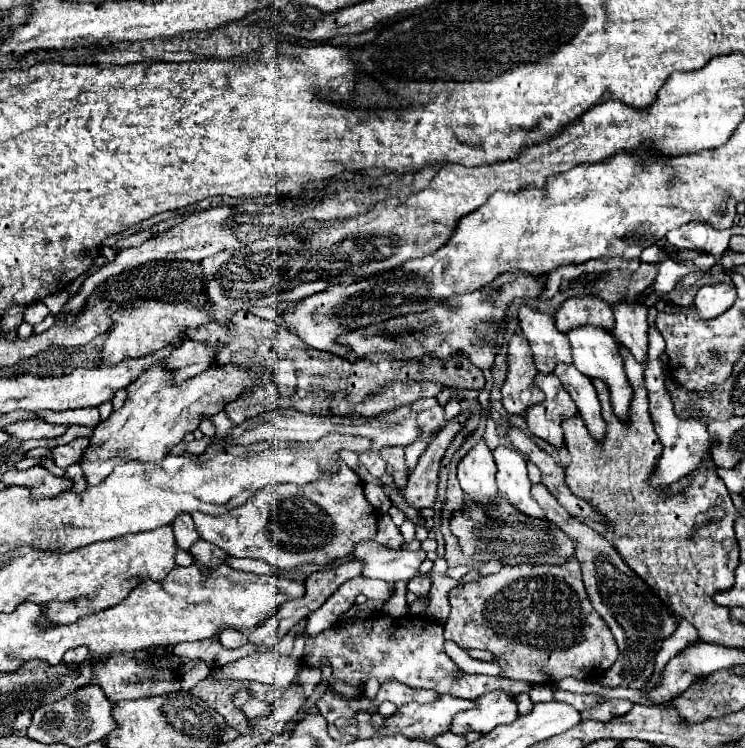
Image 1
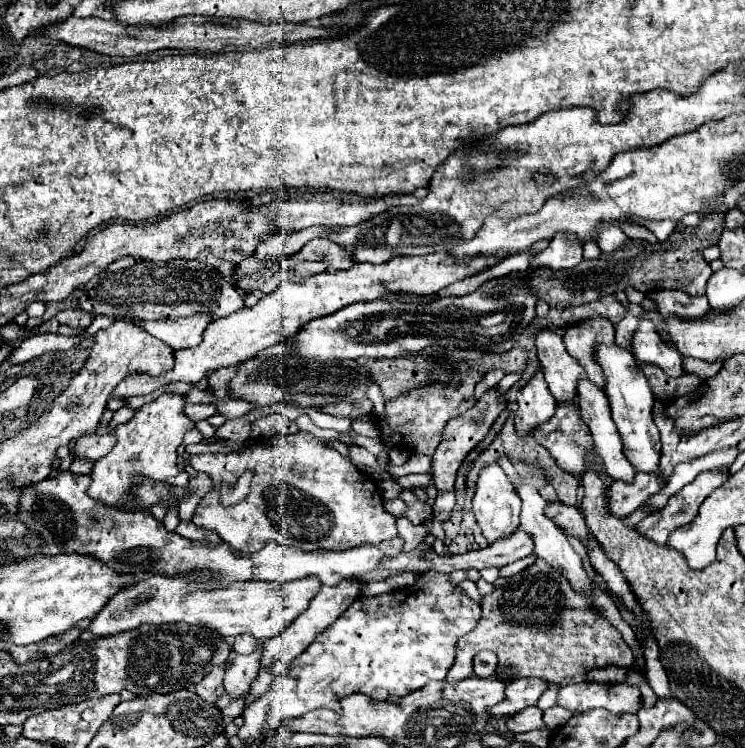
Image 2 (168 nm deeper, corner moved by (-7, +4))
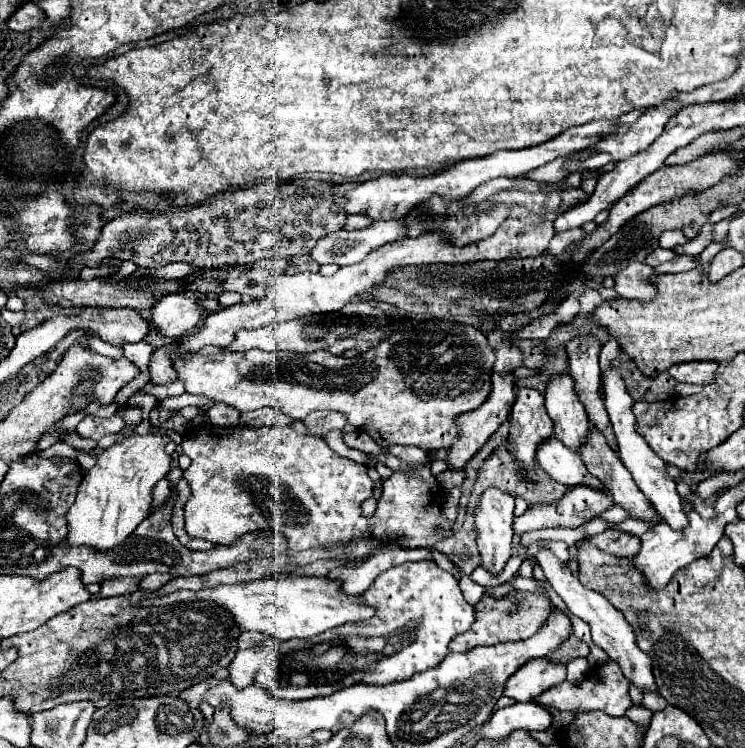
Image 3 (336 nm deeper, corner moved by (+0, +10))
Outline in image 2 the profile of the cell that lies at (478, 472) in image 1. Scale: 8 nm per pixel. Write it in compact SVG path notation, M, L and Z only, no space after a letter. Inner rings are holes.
M490 462L480 470L478 482L476 482L476 492L472 498L472 510L476 514L476 520L486 536L488 542L494 542L498 538L504 538L516 530L520 524L520 496L516 494L512 482L504 474L504 470L498 466L498 462Z

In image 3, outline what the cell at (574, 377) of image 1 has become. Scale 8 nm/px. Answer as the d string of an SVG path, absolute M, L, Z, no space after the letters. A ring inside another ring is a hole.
M589 426L589 442L581 448L581 460L585 462L587 470L603 482L603 486L611 494L611 500L613 500L615 506L621 506L635 520L645 520L645 522L651 522L651 524L659 524L659 514L653 510L649 500L641 492L637 492L637 484L633 482L633 476L629 474L629 470L625 470L619 456L609 448L609 444L605 442L605 436L599 430L595 430L593 426Z

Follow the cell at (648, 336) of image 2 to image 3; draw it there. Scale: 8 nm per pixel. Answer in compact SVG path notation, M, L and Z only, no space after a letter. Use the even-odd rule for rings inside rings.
M685 362L685 364L677 364L669 368L669 374L677 380L677 382L689 382L689 384L709 384L715 378L715 370L717 370L717 362Z

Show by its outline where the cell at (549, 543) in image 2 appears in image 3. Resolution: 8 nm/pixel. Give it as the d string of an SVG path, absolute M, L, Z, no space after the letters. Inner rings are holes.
M541 548L537 554L537 562L545 572L545 578L549 580L549 584L553 586L553 590L561 596L561 600L567 604L569 612L581 620L585 620L591 626L591 638L593 642L605 650L605 654L615 660L623 672L623 676L629 680L629 684L633 684L635 688L639 688L641 692L657 692L657 684L651 672L651 658L637 646L635 642L635 634L633 628L629 626L629 622L625 622L625 616L611 606L611 602L607 598L601 598L601 594L587 590L577 578L573 578L573 574L569 574L565 562L561 562L559 558L555 558L555 554L549 548Z

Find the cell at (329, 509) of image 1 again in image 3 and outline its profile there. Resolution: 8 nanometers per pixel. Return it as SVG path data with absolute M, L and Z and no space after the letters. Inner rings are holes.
M201 426L195 428L191 434L187 434L183 438L183 454L191 458L191 466L183 472L189 488L191 488L191 498L185 504L185 530L191 538L203 538L209 540L213 544L231 544L235 542L239 536L253 532L253 530L261 530L261 528L273 528L279 534L283 534L289 542L289 548L295 552L307 550L307 548L315 548L315 546L337 546L337 544L349 544L351 540L357 538L367 538L369 530L367 530L367 518L361 516L361 502L367 500L373 492L373 480L367 476L367 468L359 462L353 462L349 458L339 456L337 452L333 452L327 442L323 438L317 436L301 436L297 434L293 428L289 426L261 426L261 428L249 428L249 426Z

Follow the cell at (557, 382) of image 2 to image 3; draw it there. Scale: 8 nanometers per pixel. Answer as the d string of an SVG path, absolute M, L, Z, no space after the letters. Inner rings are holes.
M569 374L555 376L545 390L545 408L553 420L555 436L573 452L587 442L589 420L585 408L577 400L573 378Z

